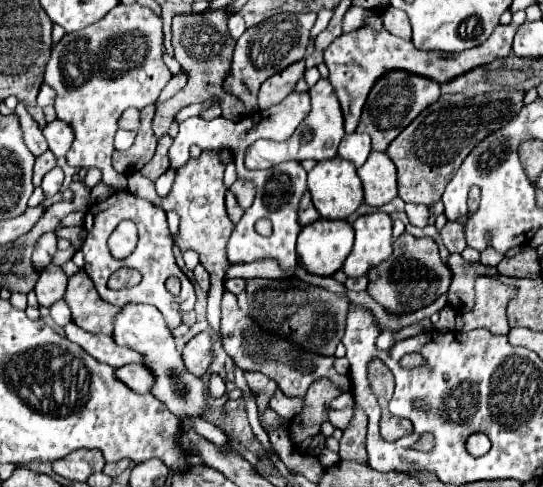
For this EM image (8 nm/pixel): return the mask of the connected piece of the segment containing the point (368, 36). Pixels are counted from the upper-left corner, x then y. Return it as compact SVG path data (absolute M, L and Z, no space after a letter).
M512 24L508 26L496 26L492 36L480 44L478 48L464 50L462 54L440 54L440 52L420 52L414 50L414 44L408 40L402 40L398 36L392 36L386 30L372 30L368 26L362 26L354 32L338 36L326 50L324 50L324 62L330 70L330 84L336 90L336 96L340 100L342 112L344 112L344 128L346 132L354 132L362 114L362 106L368 98L368 92L372 86L388 72L392 70L404 70L416 76L430 78L438 84L450 82L458 78L460 74L466 74L468 70L476 66L490 64L496 58L506 58L512 52L512 38L516 34L516 28Z

